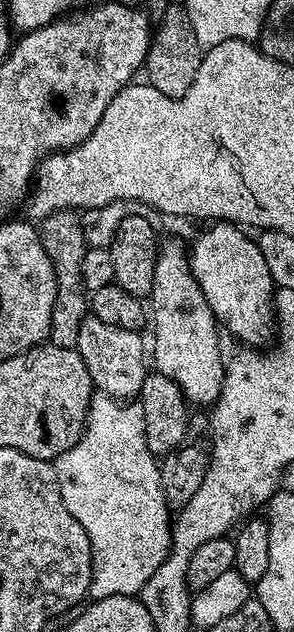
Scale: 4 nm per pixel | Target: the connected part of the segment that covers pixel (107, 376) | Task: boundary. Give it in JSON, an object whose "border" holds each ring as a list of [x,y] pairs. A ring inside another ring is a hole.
{"border":[[[92,315],[83,319],[76,351],[83,363],[87,363],[93,388],[98,394],[118,399],[133,399],[140,394],[147,372],[147,341],[141,336],[136,329],[111,327],[111,323],[103,323],[103,319]]]}

